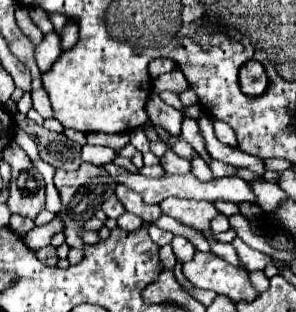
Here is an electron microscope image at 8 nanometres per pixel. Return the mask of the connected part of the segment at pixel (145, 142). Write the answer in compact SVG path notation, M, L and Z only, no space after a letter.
M135 129L129 133L131 135L131 145L139 151L139 153L147 153L149 151L149 139L145 137L143 129Z

